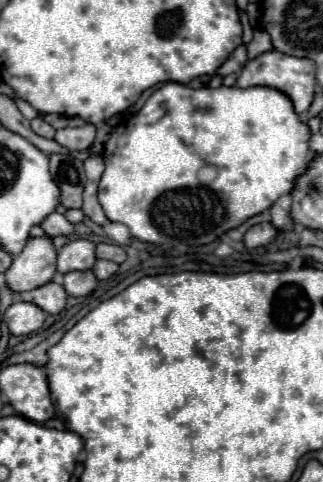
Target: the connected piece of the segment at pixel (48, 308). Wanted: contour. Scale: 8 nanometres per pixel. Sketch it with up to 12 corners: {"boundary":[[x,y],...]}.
{"boundary":[[58,281],[20,293],[18,299],[56,315],[66,305]]}

